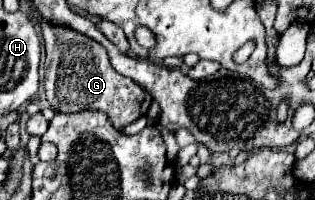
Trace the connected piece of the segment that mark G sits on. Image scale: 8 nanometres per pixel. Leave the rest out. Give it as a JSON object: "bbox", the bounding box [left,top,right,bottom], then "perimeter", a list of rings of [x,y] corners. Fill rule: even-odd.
{"bbox":[40,19,152,129],"perimeter":[[[40,19],[42,23],[42,37],[44,37],[44,51],[46,51],[46,75],[44,75],[44,89],[46,99],[58,113],[78,113],[78,111],[104,111],[116,129],[130,125],[138,117],[148,113],[152,97],[132,79],[120,75],[110,65],[106,49],[76,33],[68,27],[54,27],[48,21]]]}

